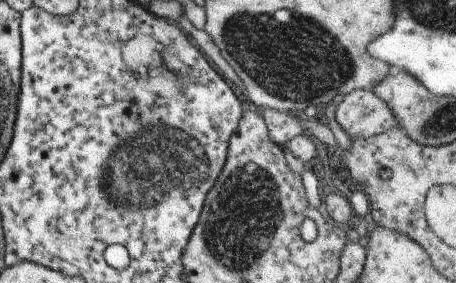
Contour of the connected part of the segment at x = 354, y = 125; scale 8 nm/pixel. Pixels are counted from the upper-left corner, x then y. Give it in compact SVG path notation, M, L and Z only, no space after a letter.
M369 89L343 96L335 106L335 118L349 138L376 136L397 126L392 110Z

